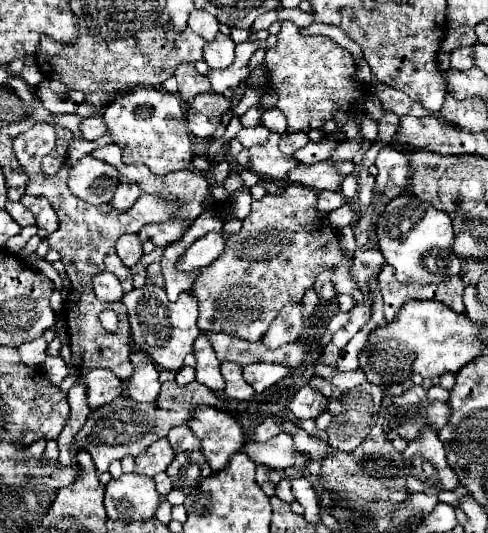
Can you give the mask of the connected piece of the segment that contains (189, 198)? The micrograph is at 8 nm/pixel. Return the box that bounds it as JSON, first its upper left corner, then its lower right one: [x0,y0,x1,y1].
[92,145,210,221]

